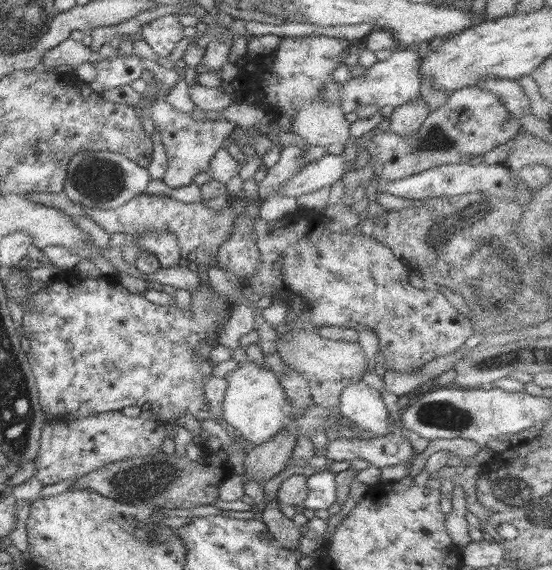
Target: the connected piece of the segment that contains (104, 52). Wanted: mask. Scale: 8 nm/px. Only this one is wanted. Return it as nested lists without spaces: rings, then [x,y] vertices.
[[[67,37],[63,42],[45,52],[41,64],[46,67],[55,68],[59,65],[70,65],[71,68],[83,63],[95,63],[97,60],[109,58],[117,52],[118,47],[115,43],[109,42],[101,45],[99,51],[91,51],[80,41],[72,40]]]

